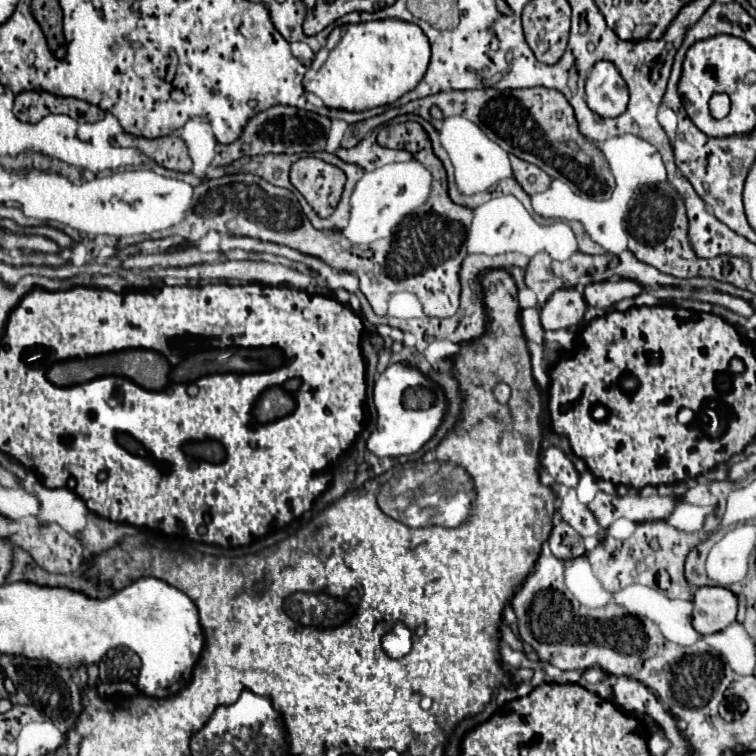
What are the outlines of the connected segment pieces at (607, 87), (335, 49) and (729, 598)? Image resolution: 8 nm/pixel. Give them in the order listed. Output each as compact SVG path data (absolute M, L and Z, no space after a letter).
M598 62L586 80L586 104L602 118L618 118L626 112L630 94L612 62Z
M386 18L336 26L326 46L314 54L304 76L304 88L316 94L328 108L370 110L396 102L424 76L430 62L430 44L424 32L404 20Z
M720 586L698 588L692 602L692 624L694 630L702 636L716 634L736 620L738 598Z

